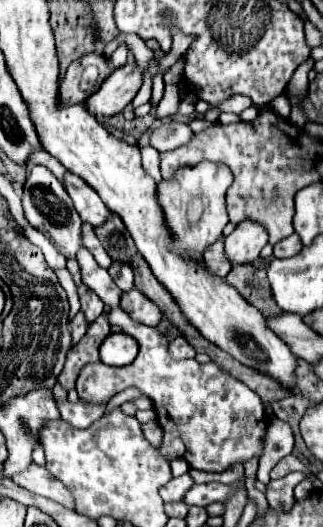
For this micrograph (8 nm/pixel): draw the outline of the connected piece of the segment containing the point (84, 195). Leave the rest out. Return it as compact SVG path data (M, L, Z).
M68 172L64 178L64 188L70 194L82 222L88 222L96 228L108 220L110 210L104 206L104 202L98 198L98 194L94 194L94 190L90 190L90 186L86 186L86 182L82 182L82 178Z

